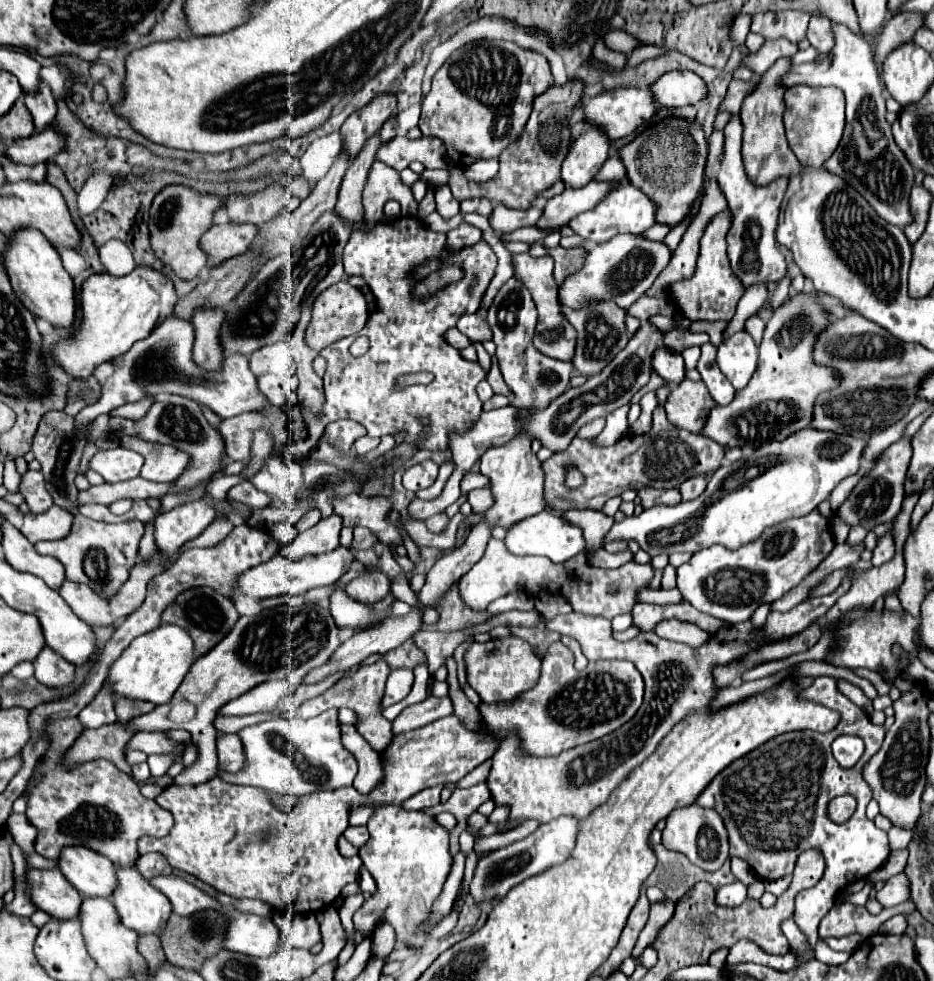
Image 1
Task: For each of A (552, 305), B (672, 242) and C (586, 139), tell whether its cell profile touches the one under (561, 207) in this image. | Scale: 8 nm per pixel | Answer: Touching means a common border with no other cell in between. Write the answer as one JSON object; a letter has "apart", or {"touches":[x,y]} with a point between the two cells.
{"A":"apart","B":"apart","C":{"touches":[579,187]}}

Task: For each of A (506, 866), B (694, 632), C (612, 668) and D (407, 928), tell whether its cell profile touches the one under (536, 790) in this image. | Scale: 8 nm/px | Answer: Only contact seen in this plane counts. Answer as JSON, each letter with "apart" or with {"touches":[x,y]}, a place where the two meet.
{"A":{"touches":[559,817]},"B":{"touches":[680,642]},"C":{"touches":[592,740]},"D":"apart"}

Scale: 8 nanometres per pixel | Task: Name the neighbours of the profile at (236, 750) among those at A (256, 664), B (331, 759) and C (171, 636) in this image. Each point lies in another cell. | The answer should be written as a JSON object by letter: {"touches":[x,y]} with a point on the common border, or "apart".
{"A":{"touches":[216,752]},"B":{"touches":[245,756]},"C":"apart"}

